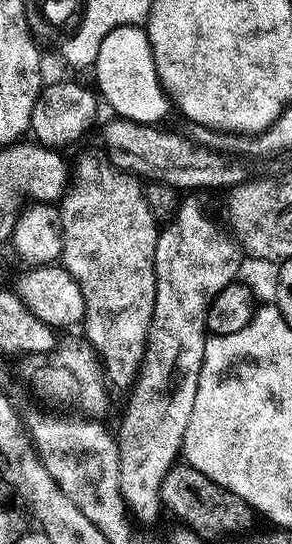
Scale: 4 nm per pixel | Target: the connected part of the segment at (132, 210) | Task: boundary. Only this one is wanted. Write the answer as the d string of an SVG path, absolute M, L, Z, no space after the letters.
M101 157L99 158L86 158L79 166L76 166L76 186L78 182L78 190L74 190L75 188L67 189L66 193L60 199L60 213L62 215L62 252L60 255L60 265L71 274L73 280L80 286L80 292L83 293L84 304L86 305L84 329L86 328L87 340L94 345L94 348L92 347L93 353L100 359L102 366L103 364L106 365L106 370L110 373L112 381L130 384L133 383L142 364L142 353L146 350L146 337L148 336L148 328L152 320L152 308L156 304L154 257L156 256L156 240L158 239L160 226L155 219L154 213L148 208L148 200L146 199L146 191L143 183L135 175L118 170L116 167L110 165L108 161L103 160Z

